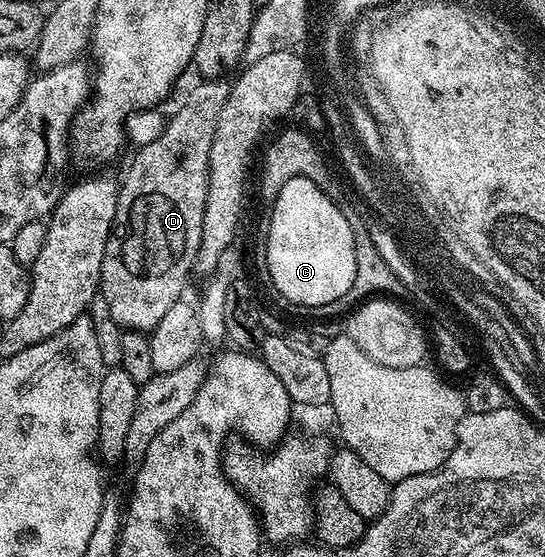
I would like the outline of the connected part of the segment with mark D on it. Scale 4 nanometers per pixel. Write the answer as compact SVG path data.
M201 80L185 98L185 103L165 123L163 136L136 151L129 175L119 182L115 220L109 229L107 248L101 269L100 297L105 297L107 317L122 330L151 332L163 320L171 304L182 301L189 270L194 269L197 248L203 232L205 196L209 187L209 153L211 140L229 95L230 83L225 80Z

